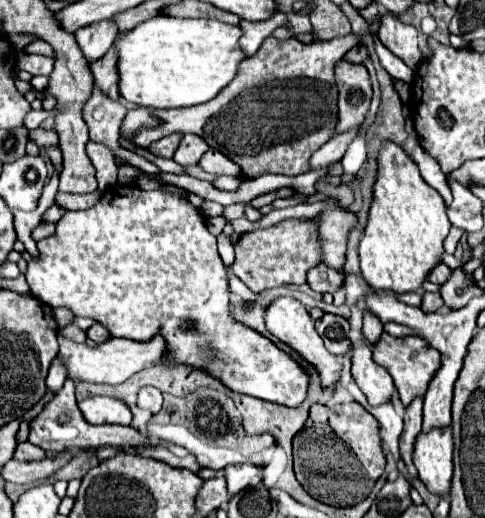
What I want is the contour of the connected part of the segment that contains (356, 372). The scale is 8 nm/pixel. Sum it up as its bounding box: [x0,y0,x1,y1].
[351,340,395,406]

